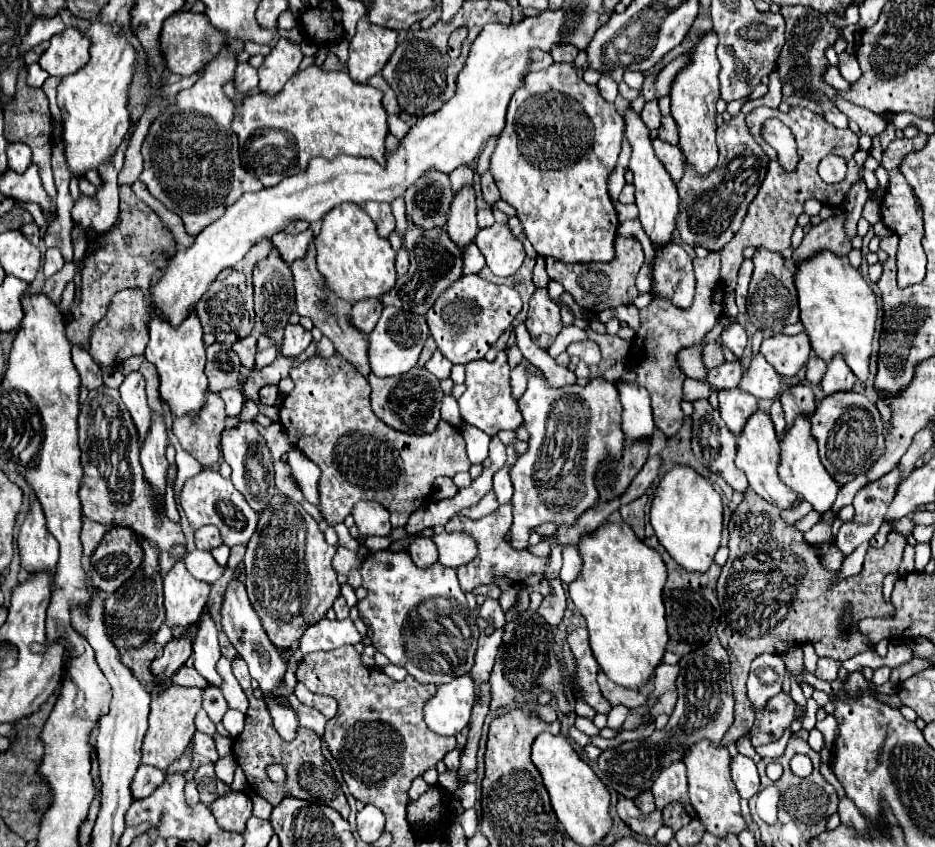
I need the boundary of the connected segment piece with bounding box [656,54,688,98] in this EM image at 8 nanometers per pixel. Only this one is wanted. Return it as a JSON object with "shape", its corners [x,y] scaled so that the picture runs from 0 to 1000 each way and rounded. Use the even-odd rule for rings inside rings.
{"shape":[[[732,64],[732,66],[723,68],[721,73],[717,73],[717,76],[704,87],[704,92],[702,92],[702,109],[704,109],[704,116],[717,109],[717,99],[719,99],[719,94],[721,94],[721,90],[727,85],[729,78],[734,78],[734,73],[736,73],[736,66]]]}

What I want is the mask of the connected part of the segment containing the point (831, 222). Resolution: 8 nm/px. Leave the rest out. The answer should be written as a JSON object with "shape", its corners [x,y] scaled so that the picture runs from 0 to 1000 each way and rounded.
{"shape":[[[892,253],[886,260],[879,260],[875,267],[868,267],[868,272],[860,279],[856,293],[849,295],[849,309],[873,300],[875,295],[890,295],[896,302],[905,302],[911,295],[909,281],[903,272],[903,257],[905,253]]]}

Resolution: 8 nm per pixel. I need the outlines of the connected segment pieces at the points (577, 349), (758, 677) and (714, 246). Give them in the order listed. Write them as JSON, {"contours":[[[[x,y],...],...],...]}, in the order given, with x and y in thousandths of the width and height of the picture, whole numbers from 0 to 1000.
{"contours":[[[[627,401],[627,404],[612,404],[605,416],[612,420],[612,423],[618,423],[622,427],[627,427],[629,432],[637,432],[642,427],[642,411],[637,404],[633,401]]],[[[815,772],[804,782],[800,798],[800,824],[806,829],[806,836],[815,836],[836,815],[839,798],[841,786],[830,772]]],[[[828,83],[824,86],[821,111],[813,118],[798,120],[789,137],[783,137],[781,144],[774,144],[768,149],[766,165],[768,165],[770,187],[768,187],[766,198],[759,201],[755,208],[749,208],[744,205],[744,201],[740,201],[736,191],[732,194],[732,208],[723,217],[725,229],[727,229],[727,250],[723,255],[723,272],[736,290],[753,290],[757,295],[772,295],[772,290],[776,290],[785,281],[787,272],[791,272],[796,262],[796,253],[800,250],[802,238],[811,229],[811,222],[821,201],[821,184],[804,165],[796,139],[806,128],[819,125],[831,129],[835,120],[836,98]]]]}

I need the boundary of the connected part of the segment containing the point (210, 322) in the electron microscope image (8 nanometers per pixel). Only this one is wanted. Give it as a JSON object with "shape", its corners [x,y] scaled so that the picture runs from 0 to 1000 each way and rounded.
{"shape":[[[276,286],[250,316],[237,319],[233,328],[227,333],[227,340],[222,340],[214,357],[210,359],[210,371],[216,380],[218,392],[227,392],[233,404],[250,406],[270,392],[273,375],[271,319],[278,307],[282,307],[289,300],[289,295],[291,286]]]}

